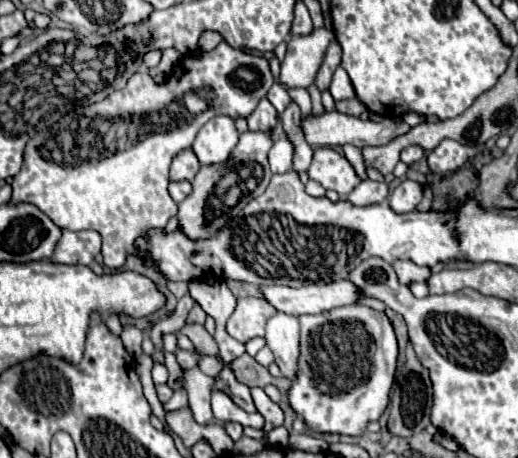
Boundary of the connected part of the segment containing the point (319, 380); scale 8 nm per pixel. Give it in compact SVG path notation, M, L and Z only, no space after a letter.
M351 304L321 312L317 316L301 316L301 354L297 376L287 390L287 398L297 416L319 434L345 434L361 436L369 422L377 422L389 404L389 390L395 380L397 366L397 340L389 318L383 312Z

